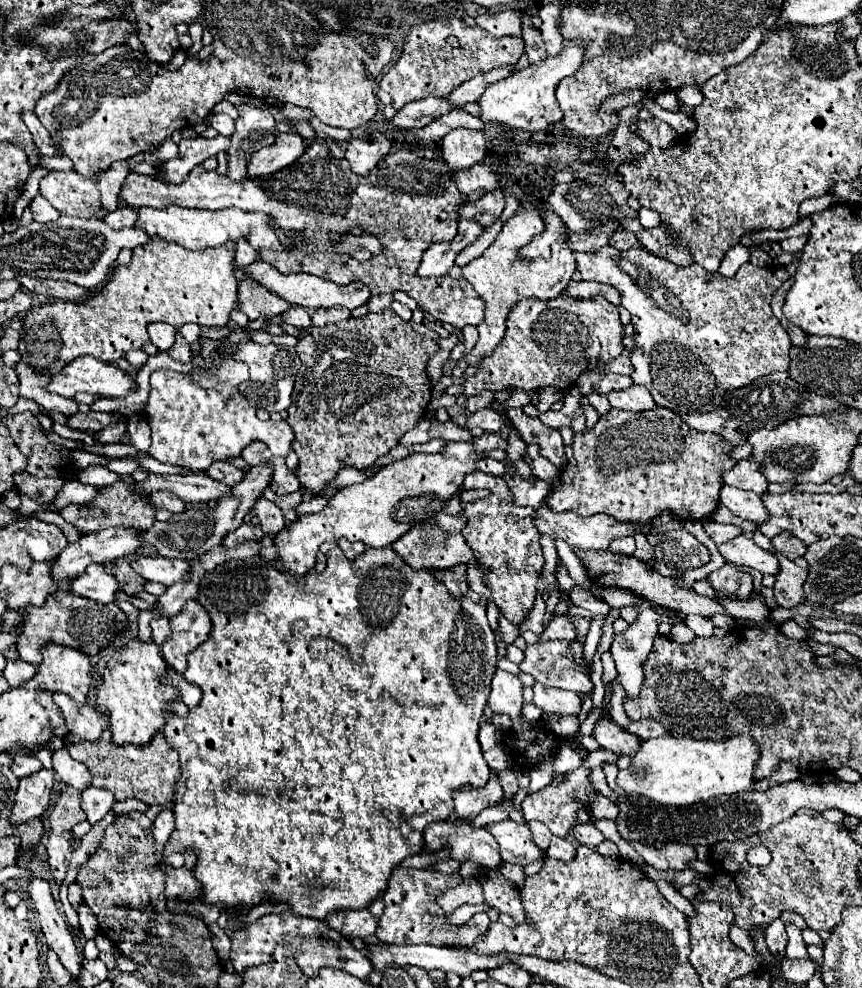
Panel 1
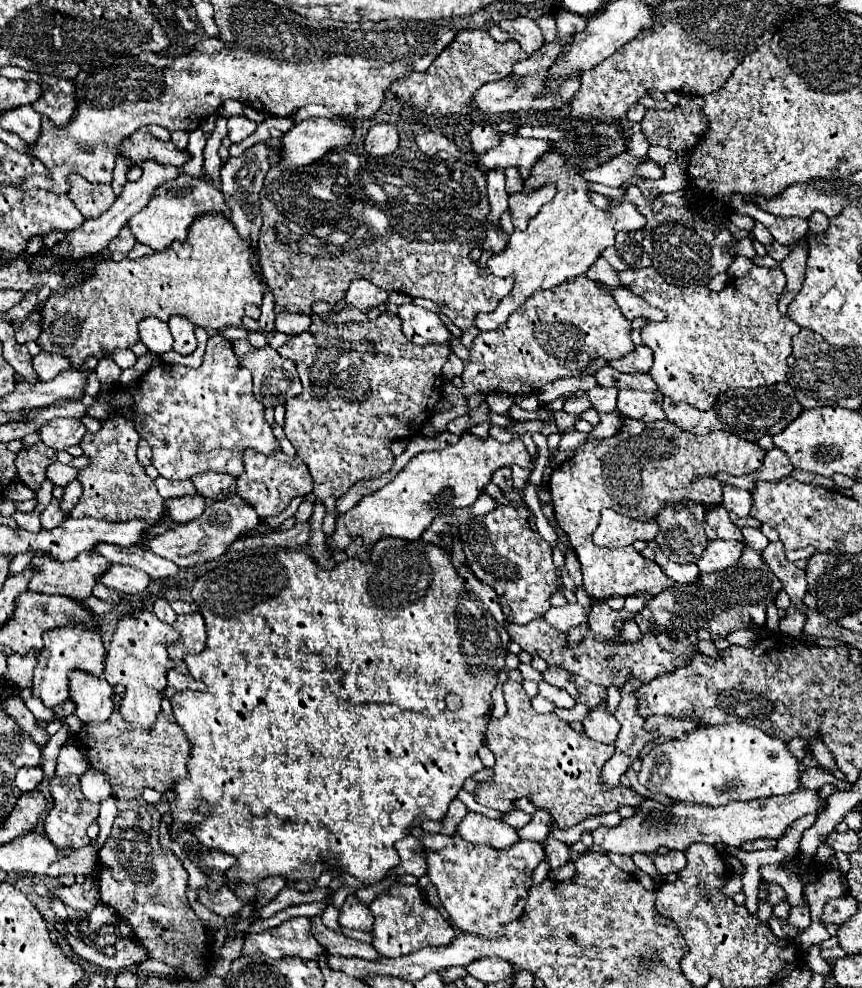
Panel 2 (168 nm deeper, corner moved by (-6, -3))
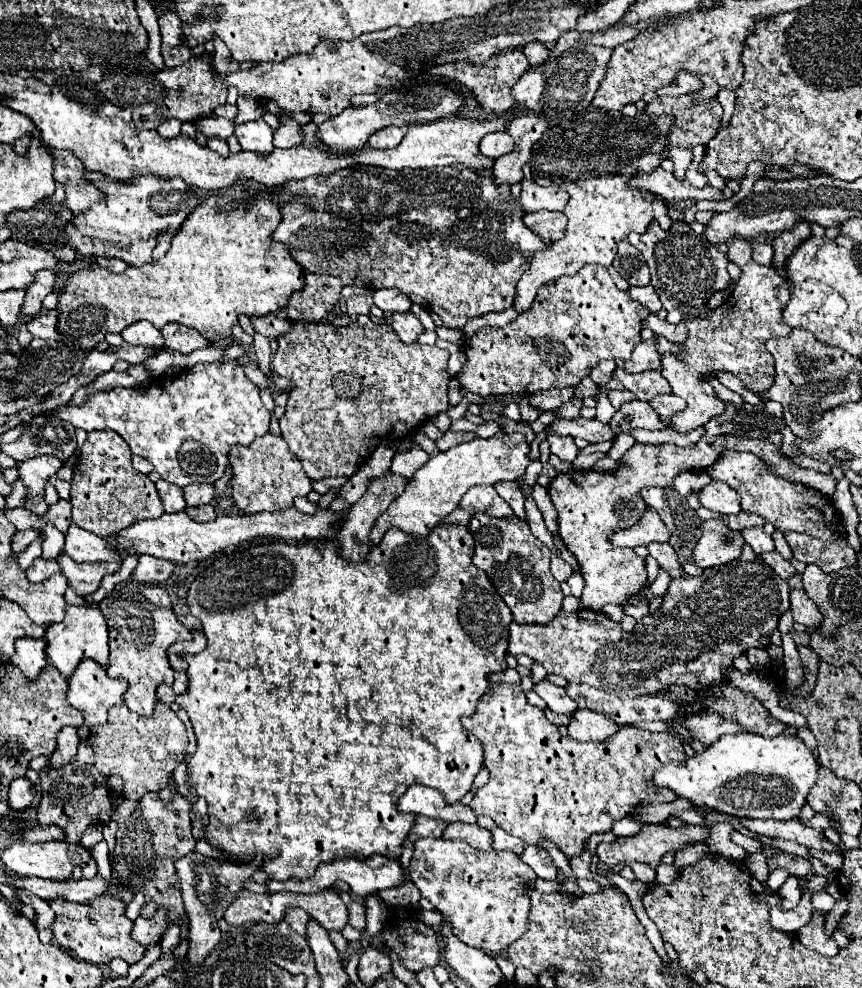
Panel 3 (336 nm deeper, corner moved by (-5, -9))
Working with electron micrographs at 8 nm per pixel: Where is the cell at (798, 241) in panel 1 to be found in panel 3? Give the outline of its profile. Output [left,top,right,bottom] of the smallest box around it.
[753,242,773,266]

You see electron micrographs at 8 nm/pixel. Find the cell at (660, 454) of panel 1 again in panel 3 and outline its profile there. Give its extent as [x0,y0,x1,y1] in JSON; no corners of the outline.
[549,434,837,612]

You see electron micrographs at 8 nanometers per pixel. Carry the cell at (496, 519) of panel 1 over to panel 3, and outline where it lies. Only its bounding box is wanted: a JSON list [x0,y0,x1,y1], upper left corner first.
[469,512,563,624]

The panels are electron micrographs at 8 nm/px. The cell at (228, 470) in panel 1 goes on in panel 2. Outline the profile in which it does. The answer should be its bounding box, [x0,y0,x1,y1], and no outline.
[190,472,236,498]

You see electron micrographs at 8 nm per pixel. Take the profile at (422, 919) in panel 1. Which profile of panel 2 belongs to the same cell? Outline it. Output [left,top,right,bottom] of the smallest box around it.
[368,884,452,958]

